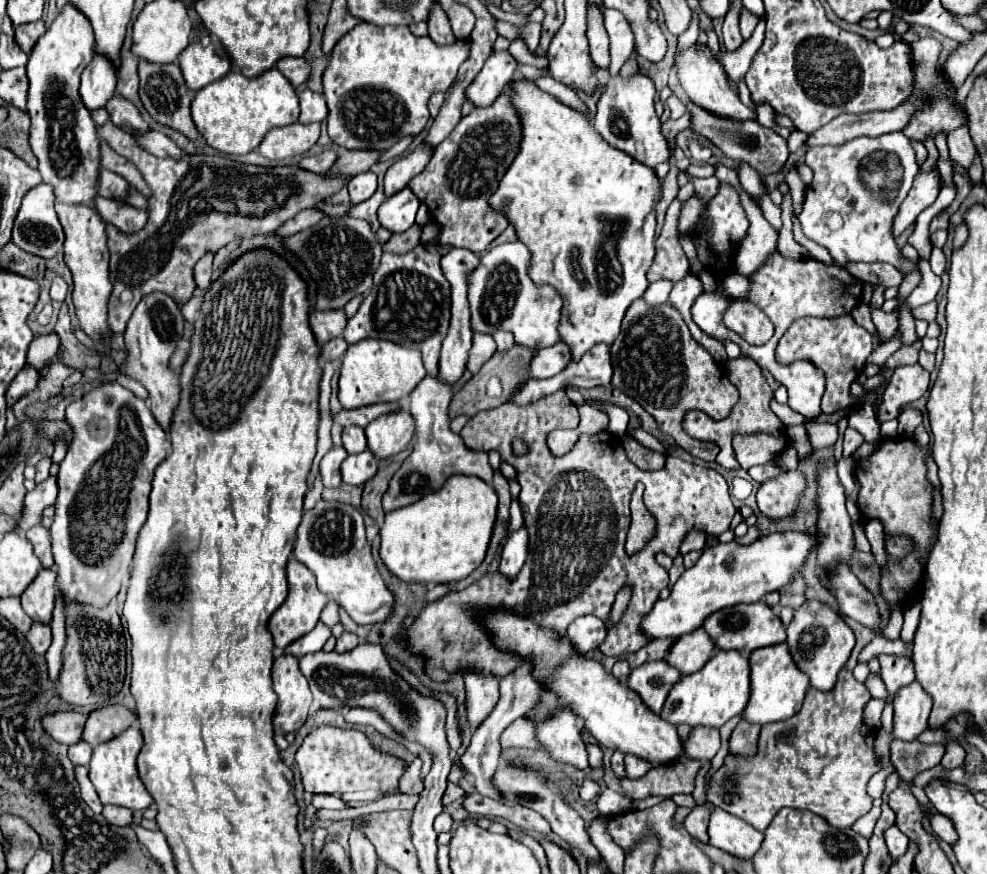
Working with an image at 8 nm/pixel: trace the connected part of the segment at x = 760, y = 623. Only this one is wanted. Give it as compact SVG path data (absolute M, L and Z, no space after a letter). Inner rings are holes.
M764 601L720 609L718 613L712 613L710 617L706 617L702 629L710 635L710 639L718 649L736 649L744 653L750 653L758 647L778 645L786 641L786 631L780 617L774 615L774 611Z

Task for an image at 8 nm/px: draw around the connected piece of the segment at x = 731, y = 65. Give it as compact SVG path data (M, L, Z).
M760 19L756 29L754 29L754 33L752 33L752 37L746 39L736 51L720 53L720 60L724 61L726 73L730 79L738 83L739 98L750 109L755 109L755 105L752 102L750 91L745 82L745 74L750 67L754 55L756 55L756 49L762 45L762 41L764 41L764 21Z

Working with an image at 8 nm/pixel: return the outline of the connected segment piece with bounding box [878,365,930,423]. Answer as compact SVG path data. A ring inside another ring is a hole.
M920 365L896 367L890 385L882 397L882 407L878 411L880 423L898 417L900 407L920 399L928 391L928 387L930 387L930 373Z

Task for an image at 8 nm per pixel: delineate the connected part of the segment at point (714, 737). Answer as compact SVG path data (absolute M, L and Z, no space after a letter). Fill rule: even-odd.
M692 729L688 741L684 743L684 755L698 761L710 761L722 747L718 729Z

